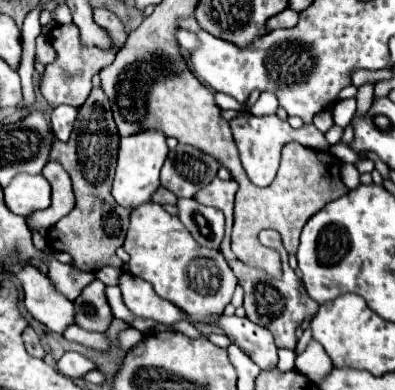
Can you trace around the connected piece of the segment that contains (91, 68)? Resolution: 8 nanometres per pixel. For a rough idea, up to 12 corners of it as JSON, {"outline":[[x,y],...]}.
{"outline":[[76,24],[56,26],[58,56],[40,92],[52,108],[80,106],[116,50],[84,48]]}

